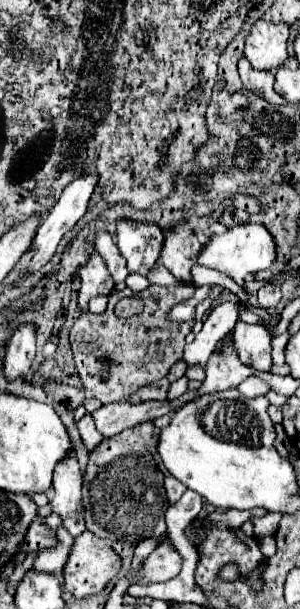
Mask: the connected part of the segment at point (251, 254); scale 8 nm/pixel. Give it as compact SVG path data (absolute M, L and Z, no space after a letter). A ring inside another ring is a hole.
M246 222L246 224L226 230L224 234L210 236L208 242L202 246L202 250L198 252L196 262L200 266L214 268L214 270L228 274L236 284L242 286L248 276L252 276L260 270L266 270L270 264L274 264L274 256L276 256L276 244L274 244L270 232L266 232L266 228L262 228L262 224Z

